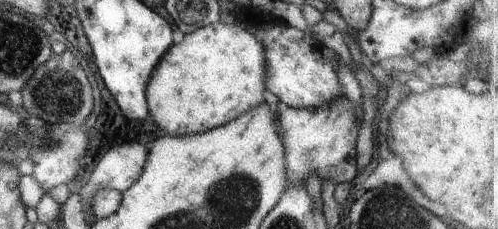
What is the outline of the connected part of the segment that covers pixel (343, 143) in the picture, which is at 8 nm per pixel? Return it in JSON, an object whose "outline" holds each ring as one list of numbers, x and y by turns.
{"outline":[[342,97,342,99,334,99,328,107,324,105,324,107,318,107,318,109,296,109,294,107,288,107,286,111,282,114,280,113,279,117,277,117,277,121,280,124,280,129,278,126,278,133,280,133,280,141,282,141,282,149,284,149,284,171,286,171,286,183,284,183,284,191,282,191,282,195,286,193,286,191,290,191,290,189,294,189,294,187,298,187,298,185,306,185,308,182,307,179,312,176,312,174,316,174,318,178,321,179,322,183,325,180,332,180,334,185,339,185,340,183,348,183,351,184,356,177,356,142,358,137,358,131,361,129,361,125,363,124,363,120,358,117,358,113,356,113,356,109,354,109,354,105,350,103,350,99,348,97]]}

